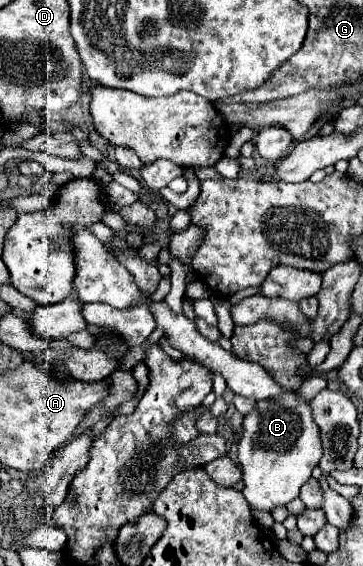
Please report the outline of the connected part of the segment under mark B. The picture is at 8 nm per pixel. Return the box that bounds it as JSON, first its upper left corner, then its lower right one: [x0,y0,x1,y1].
[238,393,322,511]

